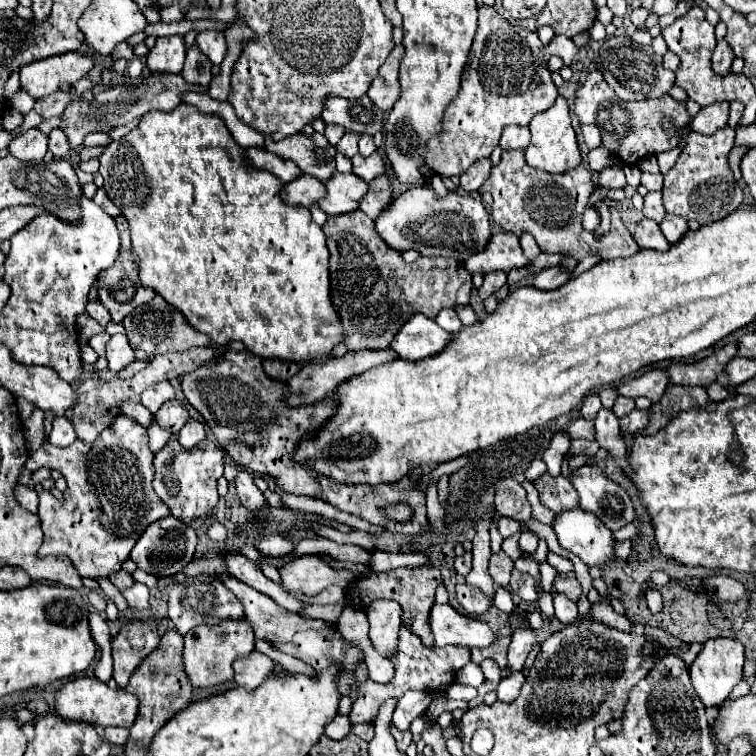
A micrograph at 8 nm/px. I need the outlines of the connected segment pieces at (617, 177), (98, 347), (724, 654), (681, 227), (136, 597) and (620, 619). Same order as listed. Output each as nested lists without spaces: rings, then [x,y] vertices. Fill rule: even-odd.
[[[615,167],[615,169],[605,169],[601,171],[599,175],[599,185],[605,187],[605,189],[623,189],[627,183],[625,183],[625,175],[623,175],[623,169]]]
[[[101,333],[101,335],[93,335],[93,337],[89,339],[89,345],[97,351],[99,357],[103,357],[103,355],[105,355],[105,345],[107,345],[107,341],[109,341],[109,335],[107,335],[107,333]]]
[[[717,637],[717,639],[709,639],[703,645],[703,649],[697,655],[697,659],[691,663],[689,673],[691,673],[693,687],[695,687],[695,691],[701,697],[705,707],[719,707],[719,705],[723,705],[723,701],[729,697],[731,689],[743,677],[743,663],[745,663],[745,653],[743,653],[743,645],[737,639]]]
[[[667,215],[661,223],[661,231],[663,235],[667,237],[669,243],[677,243],[689,229],[687,229],[687,221],[681,219],[681,217],[673,217],[673,215]]]
[[[133,583],[133,589],[125,589],[123,591],[125,601],[129,603],[129,607],[139,609],[143,615],[149,615],[149,589],[143,583]]]
[[[606,599],[603,600],[603,603],[592,605],[590,618],[593,619],[593,621],[605,623],[618,631],[626,633],[631,631],[631,622],[629,619],[625,615],[615,612],[610,602]]]

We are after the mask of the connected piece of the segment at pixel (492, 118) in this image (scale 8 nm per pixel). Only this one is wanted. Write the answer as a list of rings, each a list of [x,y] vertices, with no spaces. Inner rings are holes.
[[[483,5],[459,95],[445,109],[441,133],[425,145],[425,165],[439,175],[451,177],[461,175],[475,161],[489,157],[507,125],[529,125],[533,115],[547,111],[557,99],[559,93],[547,67],[549,57],[559,56],[565,65],[571,66],[577,53],[579,47],[571,38],[555,35],[549,45],[543,45],[537,33],[509,23],[493,7]]]

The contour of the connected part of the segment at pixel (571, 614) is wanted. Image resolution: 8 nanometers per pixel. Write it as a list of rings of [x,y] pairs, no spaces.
[[[559,593],[555,595],[555,599],[553,599],[553,603],[555,603],[555,617],[561,621],[561,623],[573,623],[573,621],[577,620],[579,617],[578,607],[575,602],[572,602],[567,597],[561,597]]]

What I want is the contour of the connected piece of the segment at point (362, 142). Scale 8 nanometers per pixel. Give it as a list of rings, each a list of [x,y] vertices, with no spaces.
[[[361,135],[361,137],[359,137],[359,153],[361,153],[363,157],[369,157],[369,155],[375,153],[375,151],[377,151],[377,147],[375,147],[375,143],[373,143],[373,137]]]

